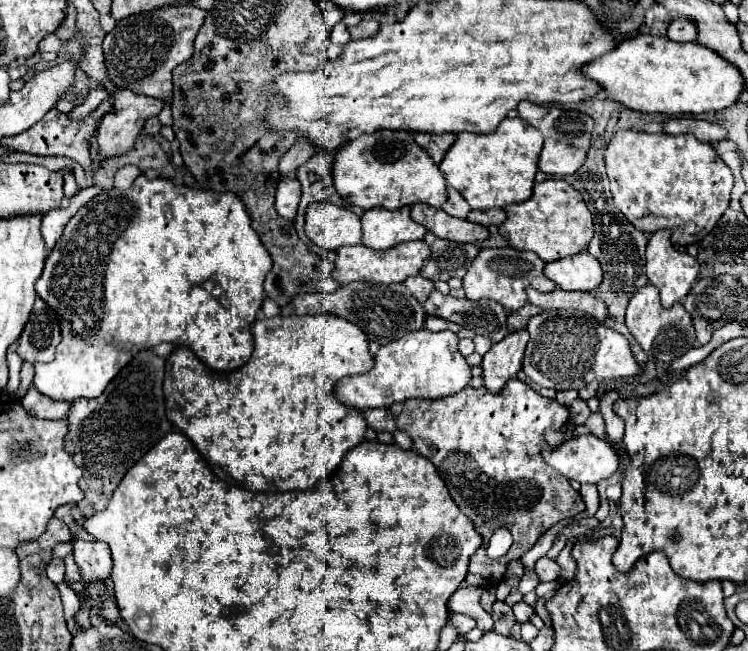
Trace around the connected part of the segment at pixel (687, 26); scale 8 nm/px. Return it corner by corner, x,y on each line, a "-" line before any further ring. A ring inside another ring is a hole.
680,17
680,19
674,19
670,25
668,25
668,33
666,33
670,39
674,41
696,41
696,35
698,35
698,27
694,21
686,19
686,17

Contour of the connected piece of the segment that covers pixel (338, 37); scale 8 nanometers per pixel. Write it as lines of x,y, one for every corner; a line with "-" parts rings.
338,23
338,25
332,29
332,35
330,35
330,39
332,39
334,43
338,43
338,45
344,45
344,43
348,43
348,41
350,41
350,33
348,33
346,25
344,25
344,23

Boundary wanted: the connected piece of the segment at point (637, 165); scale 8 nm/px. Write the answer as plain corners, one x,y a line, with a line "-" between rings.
618,131
608,143
604,159
616,207
646,235
668,229
676,233
672,243
686,247
704,239
728,209
732,171
710,143
702,143
694,135

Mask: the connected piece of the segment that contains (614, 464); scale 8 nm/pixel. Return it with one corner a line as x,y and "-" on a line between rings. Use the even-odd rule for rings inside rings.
592,433
572,437
544,451
544,459
566,479
578,483
598,483
618,469
618,455
612,445

